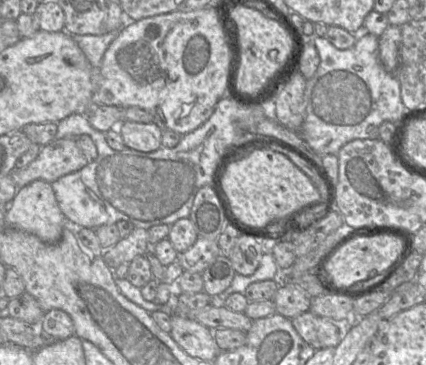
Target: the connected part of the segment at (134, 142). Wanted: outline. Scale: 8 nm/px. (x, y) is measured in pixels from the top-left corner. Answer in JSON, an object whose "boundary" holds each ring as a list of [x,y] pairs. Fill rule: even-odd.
{"boundary":[[[123,121],[118,125],[118,130],[128,148],[152,152],[162,147],[163,128],[155,122]]]}

